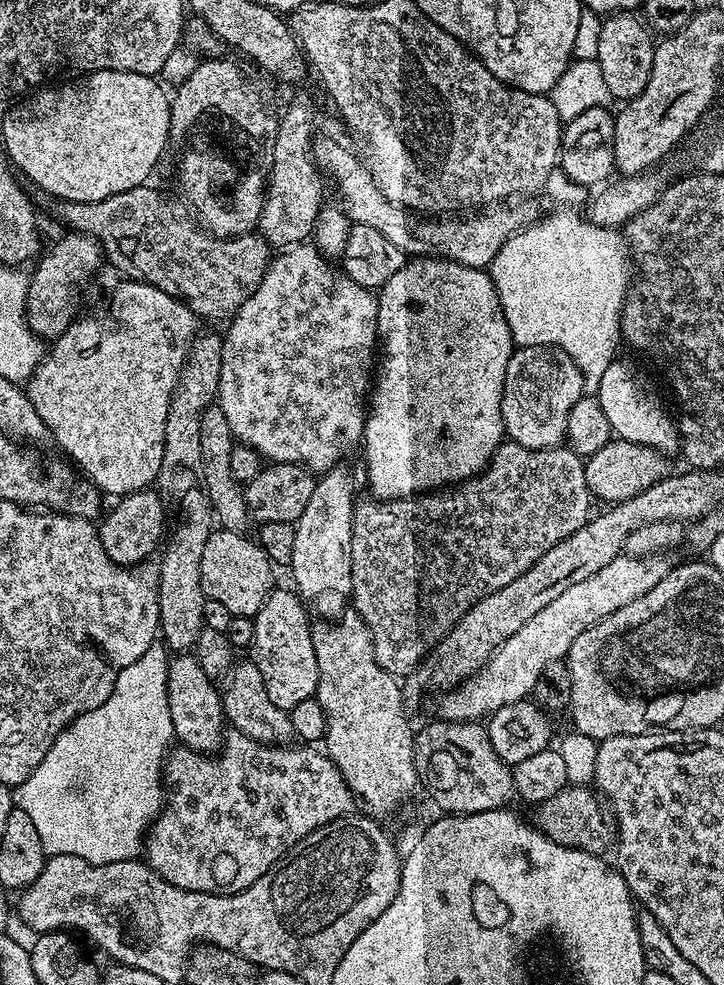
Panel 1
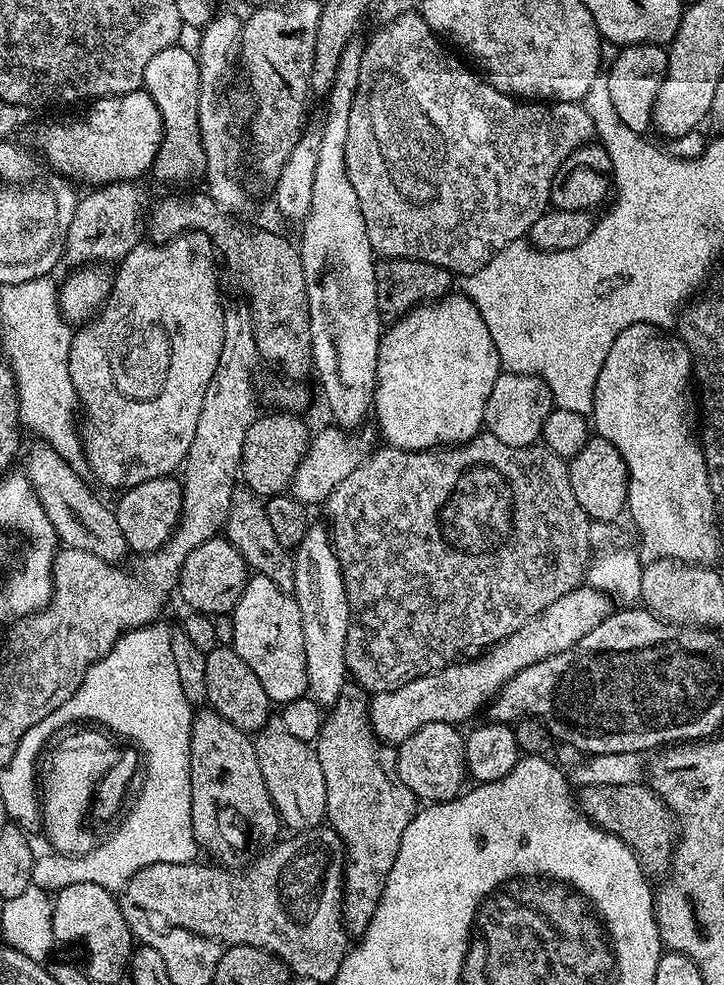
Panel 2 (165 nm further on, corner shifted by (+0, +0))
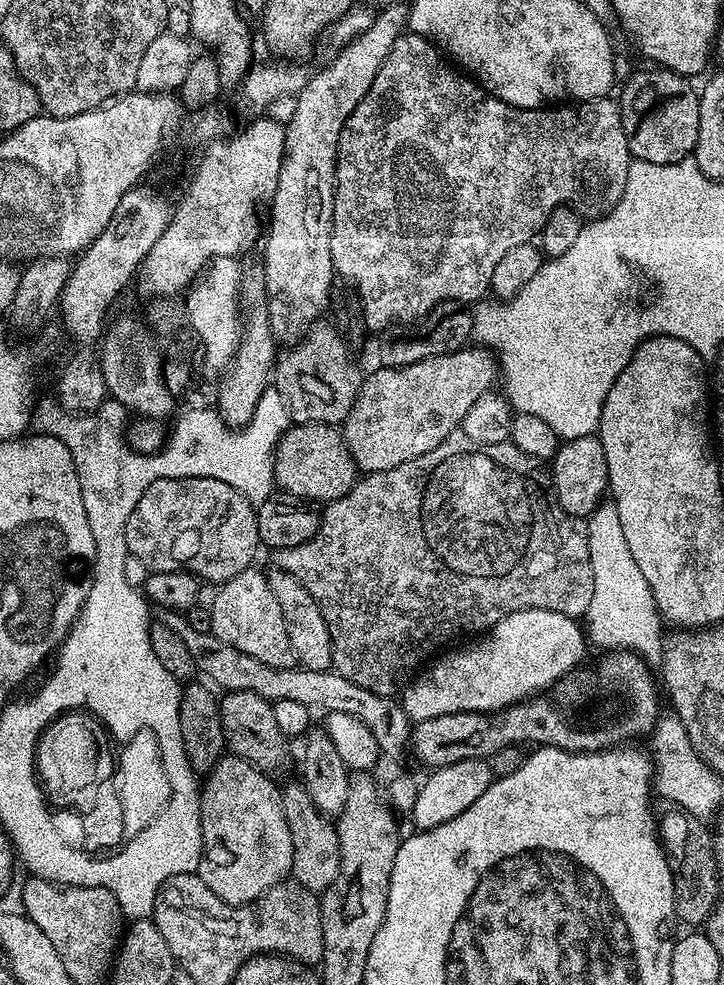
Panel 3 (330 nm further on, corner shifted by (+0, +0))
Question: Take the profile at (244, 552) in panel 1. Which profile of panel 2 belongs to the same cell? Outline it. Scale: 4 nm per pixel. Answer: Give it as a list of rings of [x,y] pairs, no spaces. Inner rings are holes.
[[[217,534],[190,550],[186,562],[182,562],[178,596],[189,604],[191,611],[204,612],[211,617],[231,614],[238,598],[242,598],[242,590],[246,590],[249,575],[250,569],[242,554],[238,554],[228,539]]]

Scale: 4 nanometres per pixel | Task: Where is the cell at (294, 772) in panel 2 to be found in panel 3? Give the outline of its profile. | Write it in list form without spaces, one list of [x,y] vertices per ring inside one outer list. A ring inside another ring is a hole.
[[[303,783],[284,784],[282,788],[286,822],[290,822],[290,838],[294,838],[294,862],[292,876],[306,890],[322,894],[332,885],[340,873],[340,839],[336,825],[325,818],[310,798]]]

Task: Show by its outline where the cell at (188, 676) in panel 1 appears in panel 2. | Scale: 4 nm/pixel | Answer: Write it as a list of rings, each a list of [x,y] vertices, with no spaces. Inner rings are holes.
[[[210,706],[201,707],[192,717],[190,814],[197,845],[208,852],[244,848],[248,844],[248,835],[272,842],[282,832],[280,815],[276,812],[258,766],[253,737],[238,730],[238,726],[230,726],[230,722],[226,722],[226,718]]]

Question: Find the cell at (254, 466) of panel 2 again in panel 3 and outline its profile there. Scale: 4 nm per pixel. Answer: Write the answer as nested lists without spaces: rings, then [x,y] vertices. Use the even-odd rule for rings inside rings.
[[[296,424],[289,427],[276,445],[272,474],[277,489],[309,502],[327,502],[342,498],[358,479],[358,469],[350,454],[344,433],[331,424]]]

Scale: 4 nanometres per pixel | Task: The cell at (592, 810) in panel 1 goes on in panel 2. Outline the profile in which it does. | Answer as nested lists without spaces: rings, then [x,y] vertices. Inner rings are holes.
[[[647,783],[586,785],[579,789],[578,807],[593,824],[630,846],[649,881],[663,881],[672,871],[672,853],[676,850],[678,825],[666,802],[662,802],[660,795]]]

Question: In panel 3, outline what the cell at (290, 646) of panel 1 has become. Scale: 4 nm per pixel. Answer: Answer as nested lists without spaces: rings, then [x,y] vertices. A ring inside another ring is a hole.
[[[253,566],[242,570],[242,574],[238,574],[234,578],[230,578],[226,583],[219,585],[215,589],[216,597],[210,601],[210,607],[212,609],[212,632],[218,638],[222,638],[222,642],[230,642],[230,646],[238,646],[238,650],[242,650],[242,654],[250,654],[250,658],[258,658],[258,662],[266,662],[266,666],[278,666],[279,668],[290,668],[297,663],[297,658],[292,652],[290,646],[290,638],[286,634],[286,622],[282,622],[282,609],[278,607],[278,601],[274,598],[274,593],[270,590],[268,585],[268,577],[263,571],[259,572],[259,567]]]

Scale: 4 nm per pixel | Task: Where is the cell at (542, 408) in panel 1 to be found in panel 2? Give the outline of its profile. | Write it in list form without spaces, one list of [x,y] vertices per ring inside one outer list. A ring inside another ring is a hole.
[[[504,370],[494,380],[494,390],[490,390],[484,411],[484,428],[487,435],[498,438],[498,442],[506,442],[506,446],[535,444],[541,439],[544,423],[553,407],[552,395],[544,380]]]

